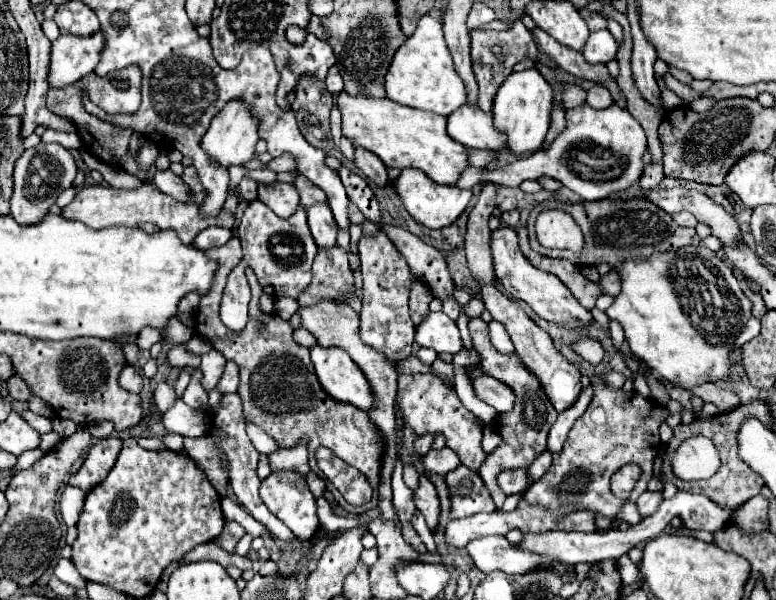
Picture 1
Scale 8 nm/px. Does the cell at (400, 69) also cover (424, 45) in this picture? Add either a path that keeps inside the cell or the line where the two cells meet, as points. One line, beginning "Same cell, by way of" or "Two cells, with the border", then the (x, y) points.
Same cell, by way of (414, 60)

